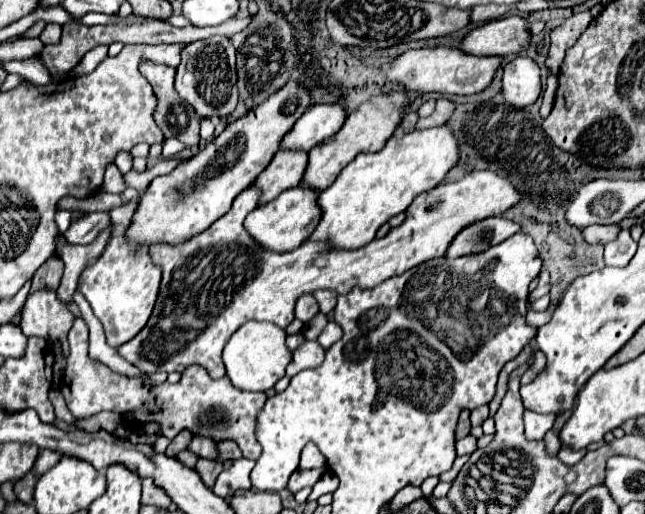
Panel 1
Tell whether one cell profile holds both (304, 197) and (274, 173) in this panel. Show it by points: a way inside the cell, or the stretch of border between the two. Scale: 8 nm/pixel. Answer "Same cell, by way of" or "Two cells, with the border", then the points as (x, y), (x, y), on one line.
Two cells, with the border (259, 205), (272, 202), (285, 190), (300, 185)

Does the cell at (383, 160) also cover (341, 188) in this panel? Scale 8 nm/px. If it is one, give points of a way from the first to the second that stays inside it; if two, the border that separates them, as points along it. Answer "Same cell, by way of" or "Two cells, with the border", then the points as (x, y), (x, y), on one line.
Same cell, by way of (360, 174)

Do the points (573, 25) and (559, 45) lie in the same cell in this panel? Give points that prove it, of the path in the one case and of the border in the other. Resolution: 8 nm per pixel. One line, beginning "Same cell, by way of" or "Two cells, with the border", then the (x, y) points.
Same cell, by way of (566, 28)

